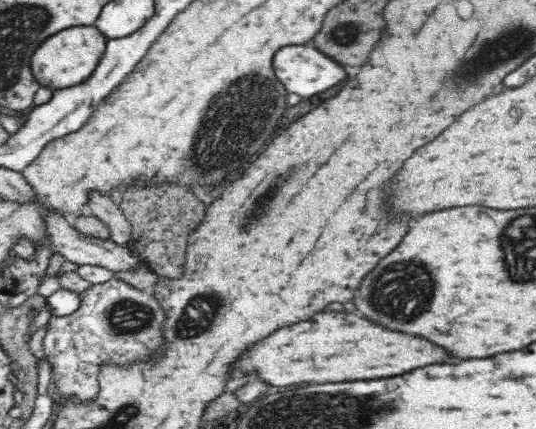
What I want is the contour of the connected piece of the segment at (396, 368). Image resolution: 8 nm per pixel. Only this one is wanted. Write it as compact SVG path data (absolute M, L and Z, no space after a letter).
M318 313L310 321L278 329L260 341L260 345L248 349L232 369L232 377L256 371L264 381L276 387L294 383L364 381L374 377L394 377L404 371L408 373L418 367L440 363L442 359L446 361L452 357L446 349L422 337L390 331L354 313Z

